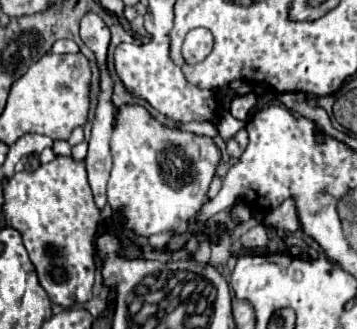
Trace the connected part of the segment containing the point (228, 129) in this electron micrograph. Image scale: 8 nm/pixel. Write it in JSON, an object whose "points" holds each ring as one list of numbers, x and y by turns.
{"points":[[222,113,220,115,220,121,218,121,218,133,220,133,220,137,226,141,226,139,232,139,242,127,244,127,246,123,244,121,238,121,238,119,234,119,230,113]]}

